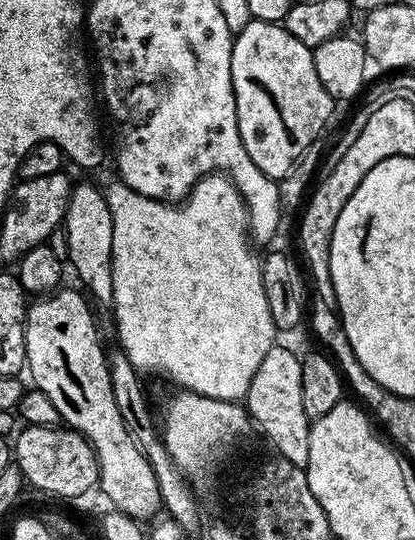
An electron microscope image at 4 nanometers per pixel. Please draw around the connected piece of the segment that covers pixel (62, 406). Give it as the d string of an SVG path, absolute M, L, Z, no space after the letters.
M60 287L53 293L40 296L27 306L27 321L23 324L27 352L26 372L31 372L31 377L35 380L32 381L34 388L40 389L49 397L53 407L59 412L62 424L80 433L93 447L99 464L98 488L103 489L104 495L112 501L111 505L132 518L154 518L161 509L157 475L153 475L149 459L145 459L141 447L135 442L133 435L129 435L129 427L125 427L121 411L117 411L117 402L113 400L113 383L109 379L107 353L99 342L98 331L95 330L92 306L78 288L75 288L76 290L67 288Z

